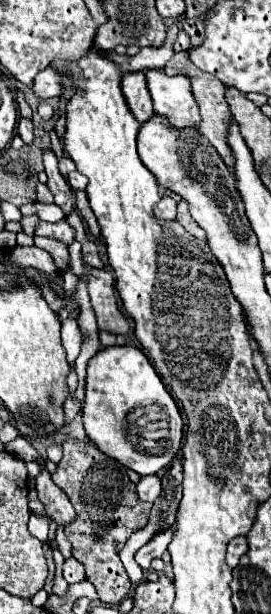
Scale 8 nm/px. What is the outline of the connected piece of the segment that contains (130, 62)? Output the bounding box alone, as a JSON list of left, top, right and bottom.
[104,24,182,72]

